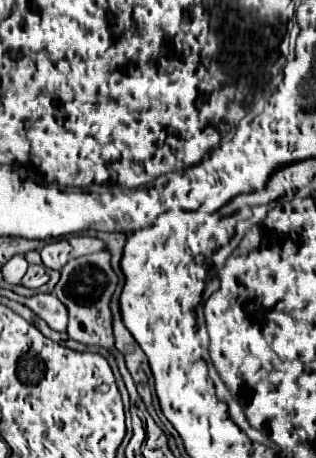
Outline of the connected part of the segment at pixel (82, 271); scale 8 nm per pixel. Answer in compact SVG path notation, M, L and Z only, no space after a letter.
M95 252L89 256L81 256L63 266L61 278L55 284L53 294L65 304L65 308L69 312L67 334L73 340L77 340L85 346L99 346L99 348L107 348L109 352L117 352L115 338L113 338L113 314L109 308L117 282L119 282L119 278L111 268L109 252Z

